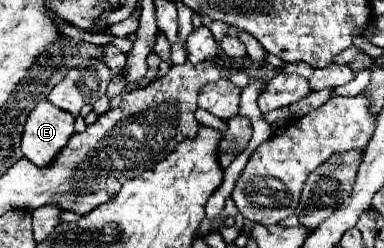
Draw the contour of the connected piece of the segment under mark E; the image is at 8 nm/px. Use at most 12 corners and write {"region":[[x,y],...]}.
{"region":[[44,99],[24,125],[22,153],[50,167],[74,117]]}

